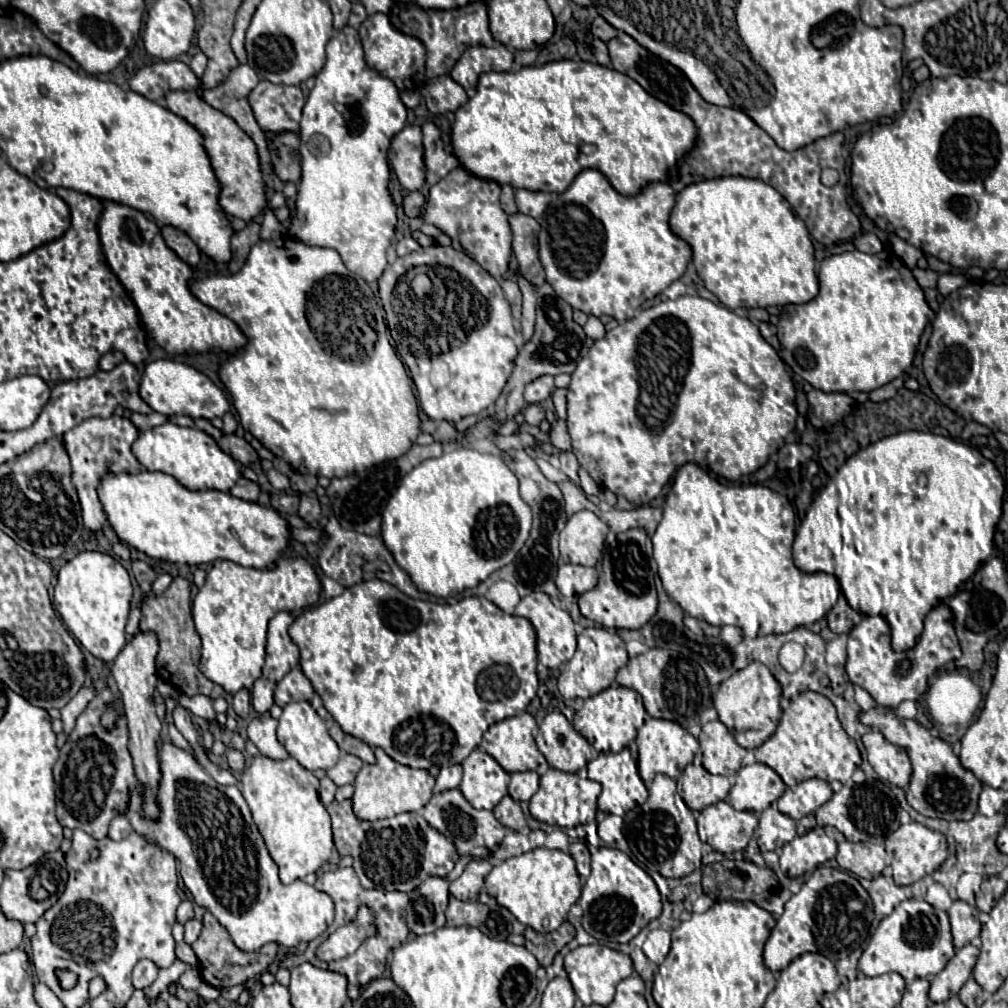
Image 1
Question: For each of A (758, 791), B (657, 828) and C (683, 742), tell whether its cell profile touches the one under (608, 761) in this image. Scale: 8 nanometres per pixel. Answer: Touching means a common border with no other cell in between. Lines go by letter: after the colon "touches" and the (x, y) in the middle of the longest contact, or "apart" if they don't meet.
A: apart
B: touches (647, 797)
C: touches (639, 772)

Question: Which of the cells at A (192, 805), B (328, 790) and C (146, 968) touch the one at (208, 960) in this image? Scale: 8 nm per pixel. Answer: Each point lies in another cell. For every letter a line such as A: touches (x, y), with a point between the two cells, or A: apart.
A: touches (227, 931)
B: apart
C: apart

